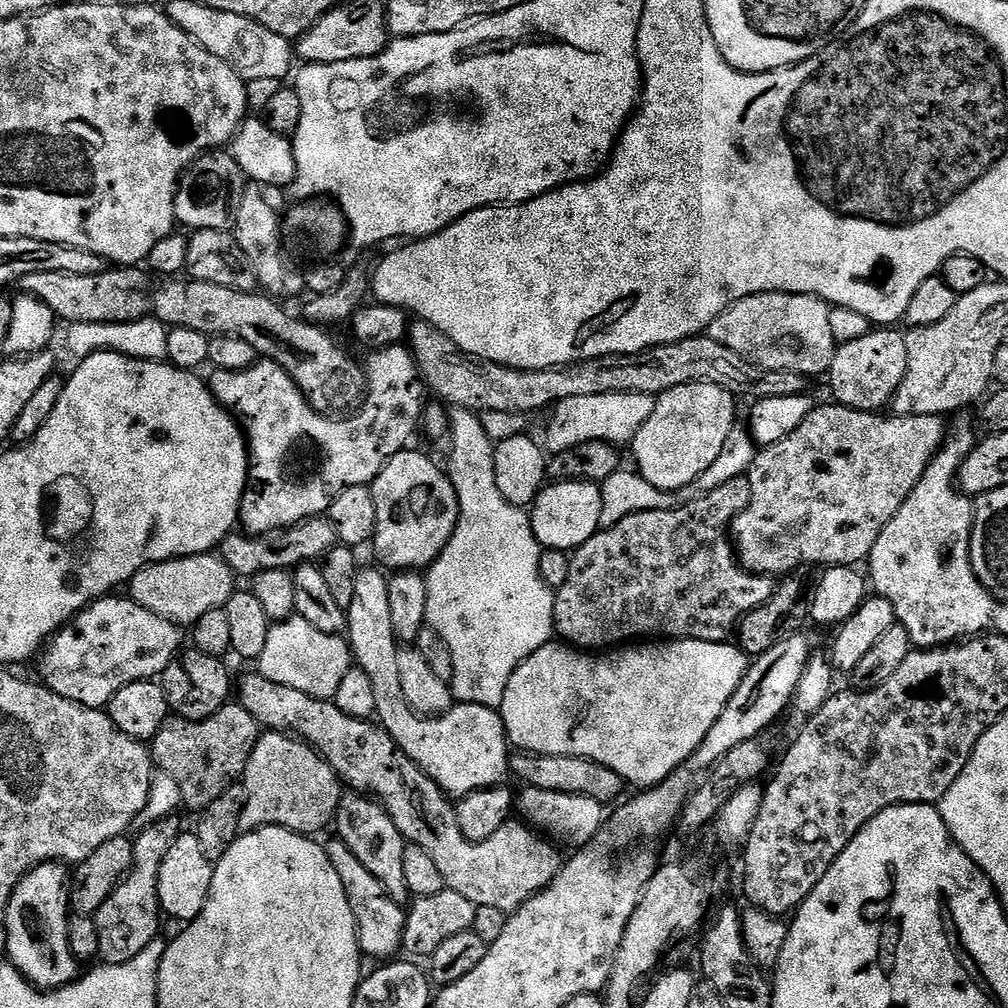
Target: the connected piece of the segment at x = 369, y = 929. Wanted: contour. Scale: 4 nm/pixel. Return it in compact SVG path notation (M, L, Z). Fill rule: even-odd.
M339 838L327 841L328 857L334 862L334 870L338 870L338 878L342 878L342 886L346 886L346 898L350 898L350 910L354 910L356 919L356 933L360 939L360 951L365 957L368 956L392 956L401 951L404 942L404 918L405 909L399 908L391 900L389 889L384 887L358 858Z

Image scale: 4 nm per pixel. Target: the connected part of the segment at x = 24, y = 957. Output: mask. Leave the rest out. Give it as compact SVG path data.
M53 862L39 864L20 879L18 886L12 892L8 903L8 913L2 922L2 927L8 932L6 955L9 956L11 967L16 968L29 984L41 990L64 988L77 979L76 965L78 959L71 952L68 942L68 924L70 917L70 872L63 863Z

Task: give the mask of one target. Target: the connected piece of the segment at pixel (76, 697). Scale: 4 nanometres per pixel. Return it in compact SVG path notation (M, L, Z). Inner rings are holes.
M109 594L102 600L76 613L51 640L47 641L40 660L40 676L44 687L56 692L70 702L80 704L84 708L107 709L108 703L126 686L137 682L152 682L173 667L172 659L181 651L181 625L172 624L166 618L158 618L150 610L135 604L131 598L124 600L120 594Z

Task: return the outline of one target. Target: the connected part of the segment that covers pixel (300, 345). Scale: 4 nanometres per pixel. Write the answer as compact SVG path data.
M168 278L155 289L152 308L155 319L169 328L198 330L198 334L237 336L254 346L257 357L273 360L292 376L315 412L344 418L355 413L366 395L366 372L360 368L323 332L304 320L287 316L271 296L255 292L239 292L214 282L191 278Z

